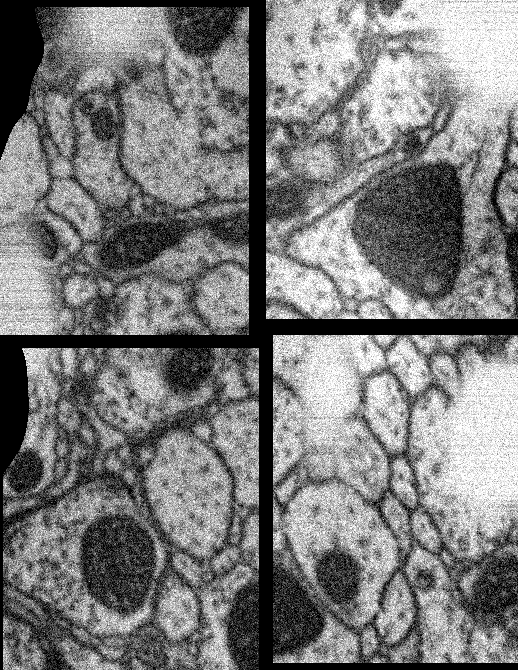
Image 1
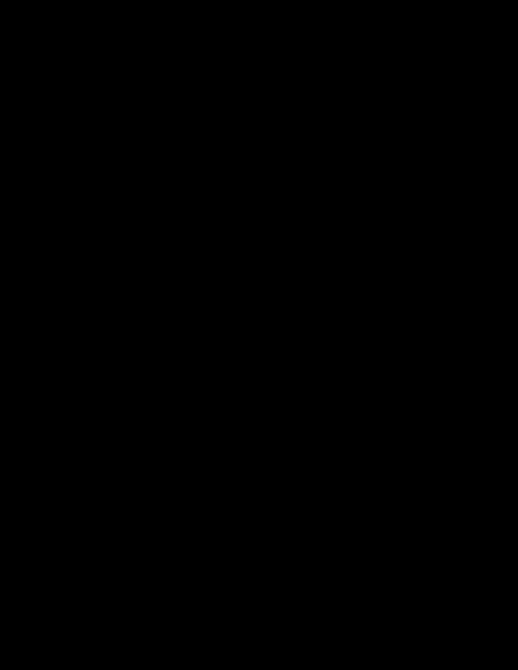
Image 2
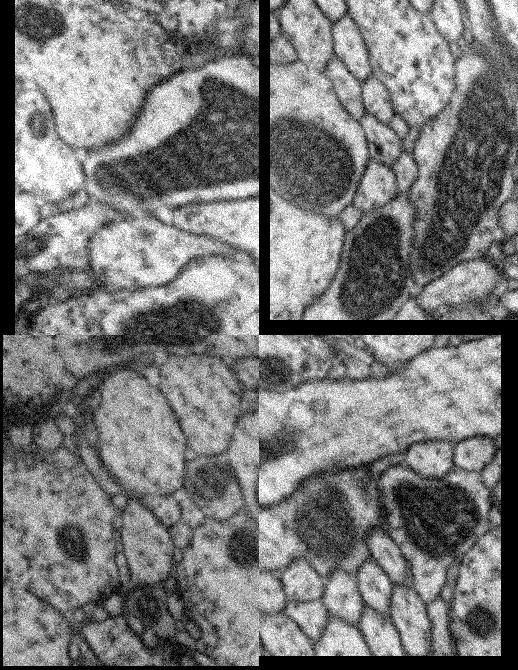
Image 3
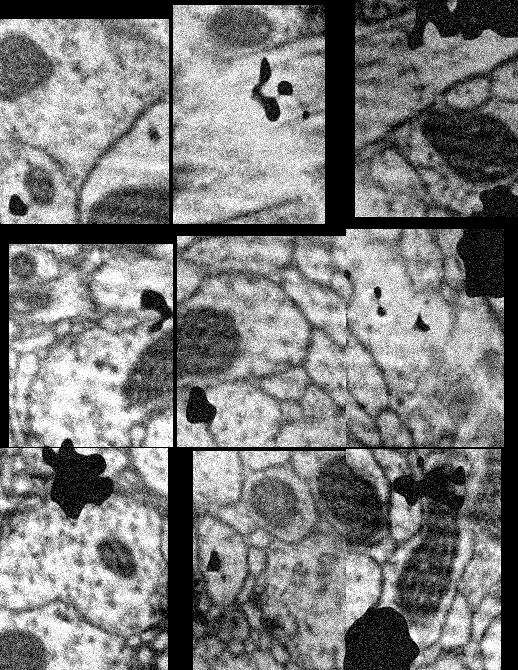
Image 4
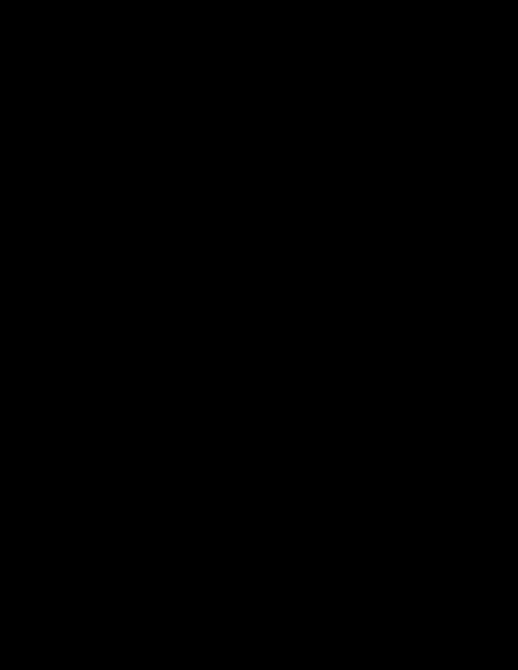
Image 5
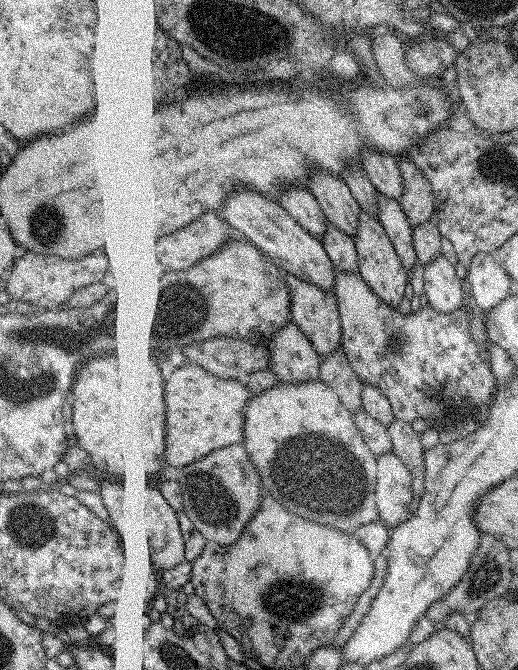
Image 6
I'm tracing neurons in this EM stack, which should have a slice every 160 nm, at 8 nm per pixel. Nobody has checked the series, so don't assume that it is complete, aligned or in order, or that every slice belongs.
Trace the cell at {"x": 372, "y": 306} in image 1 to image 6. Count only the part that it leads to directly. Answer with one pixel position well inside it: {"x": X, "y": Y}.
{"x": 341, "y": 209}

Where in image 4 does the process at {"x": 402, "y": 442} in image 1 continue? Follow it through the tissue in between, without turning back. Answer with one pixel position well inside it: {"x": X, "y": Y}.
{"x": 319, "y": 302}

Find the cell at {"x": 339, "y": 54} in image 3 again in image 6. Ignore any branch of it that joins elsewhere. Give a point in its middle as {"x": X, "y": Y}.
{"x": 425, "y": 365}

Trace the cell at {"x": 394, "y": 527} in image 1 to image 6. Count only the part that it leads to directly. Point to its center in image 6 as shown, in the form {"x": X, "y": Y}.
{"x": 335, "y": 371}

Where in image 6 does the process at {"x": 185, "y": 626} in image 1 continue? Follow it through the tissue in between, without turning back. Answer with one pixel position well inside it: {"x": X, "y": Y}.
{"x": 159, "y": 526}

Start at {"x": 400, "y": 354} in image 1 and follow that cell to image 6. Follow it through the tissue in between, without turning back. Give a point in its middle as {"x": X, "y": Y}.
{"x": 341, "y": 251}

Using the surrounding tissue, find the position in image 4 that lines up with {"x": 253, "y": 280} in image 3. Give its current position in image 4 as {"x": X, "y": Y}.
{"x": 275, "y": 295}

